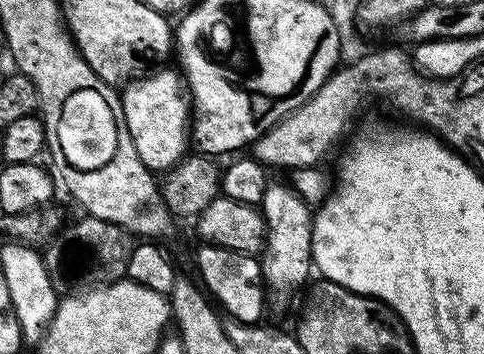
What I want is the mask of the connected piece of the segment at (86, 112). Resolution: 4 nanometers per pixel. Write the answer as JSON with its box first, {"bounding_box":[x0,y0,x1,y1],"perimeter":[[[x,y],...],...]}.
{"bounding_box":[55,84,118,172],"perimeter":[[[78,84],[73,89],[73,96],[67,96],[62,104],[62,114],[55,129],[63,165],[73,166],[81,172],[92,172],[110,164],[118,148],[118,130],[118,114],[112,111],[111,104],[94,87]]]}

